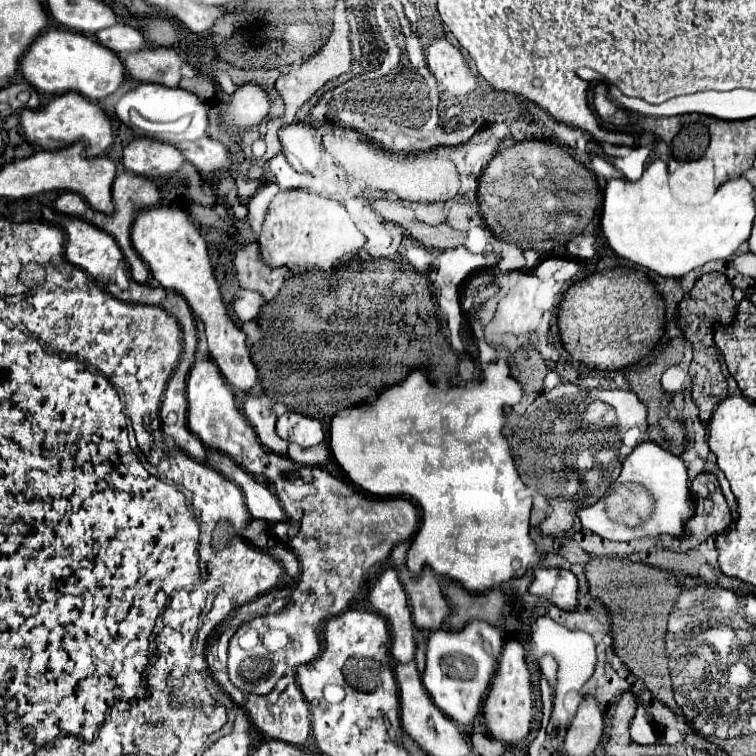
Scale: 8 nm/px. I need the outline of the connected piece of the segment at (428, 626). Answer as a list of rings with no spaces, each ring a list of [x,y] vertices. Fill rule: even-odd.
[[[402,542],[392,550],[392,562],[398,570],[400,582],[406,588],[410,608],[412,608],[412,620],[422,630],[436,630],[442,626],[442,620],[448,616],[450,608],[442,596],[438,576],[434,570],[424,568],[420,576],[412,576],[406,568],[406,554],[408,554],[410,542]]]

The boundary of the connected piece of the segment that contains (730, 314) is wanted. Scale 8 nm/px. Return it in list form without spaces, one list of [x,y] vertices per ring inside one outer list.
[[[710,272],[704,274],[680,302],[680,326],[694,350],[708,350],[708,346],[714,346],[714,330],[718,326],[734,322],[736,302],[732,298],[732,292],[734,288],[730,282],[716,282],[716,272]]]

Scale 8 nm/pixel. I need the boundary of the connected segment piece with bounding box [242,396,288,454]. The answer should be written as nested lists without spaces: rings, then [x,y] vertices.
[[[246,396],[242,412],[250,422],[250,426],[254,428],[254,432],[258,434],[260,442],[268,450],[276,454],[286,454],[288,442],[280,440],[280,436],[276,434],[276,414],[272,408],[268,408],[268,404],[260,396]]]

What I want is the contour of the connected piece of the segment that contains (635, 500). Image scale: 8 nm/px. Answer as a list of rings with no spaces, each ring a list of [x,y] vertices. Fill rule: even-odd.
[[[642,442],[624,460],[622,474],[596,508],[580,510],[582,526],[606,540],[618,542],[660,534],[680,538],[684,534],[686,520],[694,514],[686,478],[686,466],[678,456],[656,446],[654,442]]]

